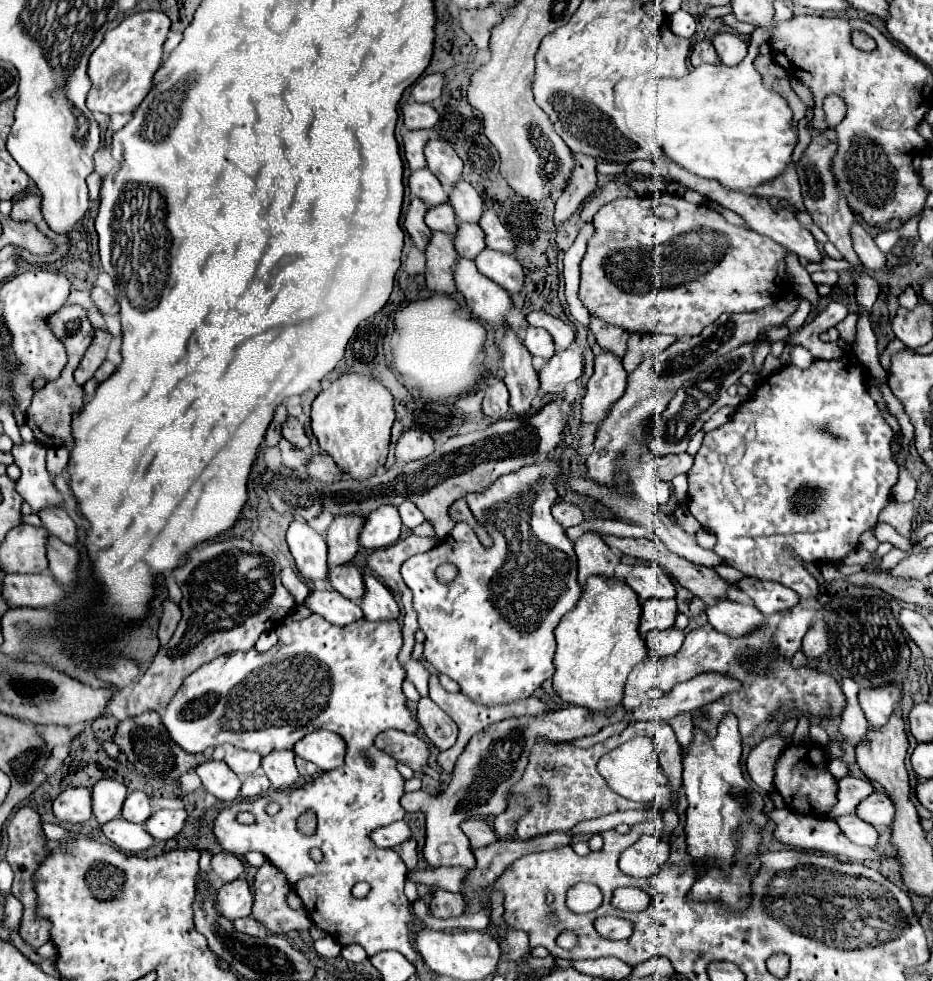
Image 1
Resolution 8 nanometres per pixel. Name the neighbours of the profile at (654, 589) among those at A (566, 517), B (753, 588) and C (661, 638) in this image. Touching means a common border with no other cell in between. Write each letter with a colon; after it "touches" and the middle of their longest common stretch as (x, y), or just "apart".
A: apart
B: apart
C: apart

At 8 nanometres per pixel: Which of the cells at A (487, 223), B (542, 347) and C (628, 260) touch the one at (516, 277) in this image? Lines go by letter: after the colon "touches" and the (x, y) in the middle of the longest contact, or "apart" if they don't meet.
A: touches (500, 251)
B: apart
C: apart

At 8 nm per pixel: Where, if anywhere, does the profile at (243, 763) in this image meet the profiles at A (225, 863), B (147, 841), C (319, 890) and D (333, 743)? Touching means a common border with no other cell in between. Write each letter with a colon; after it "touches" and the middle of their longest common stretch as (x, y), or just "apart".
A: apart
B: apart
C: touches (243, 749)
D: apart

